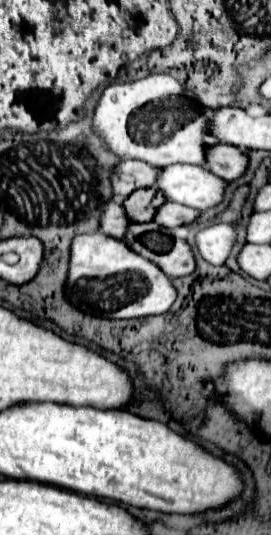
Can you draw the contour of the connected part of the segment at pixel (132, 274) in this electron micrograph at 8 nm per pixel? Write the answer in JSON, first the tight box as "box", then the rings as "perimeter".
{"box":[67,232,177,318],"perimeter":[[[103,232],[81,234],[73,240],[67,296],[83,312],[101,318],[141,318],[165,314],[177,300],[173,280],[157,264],[131,252],[121,240],[103,236]]]}

